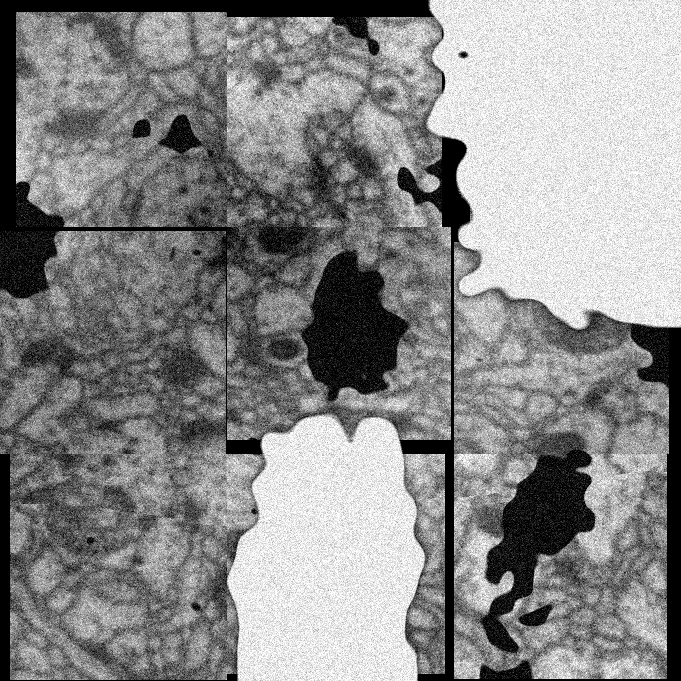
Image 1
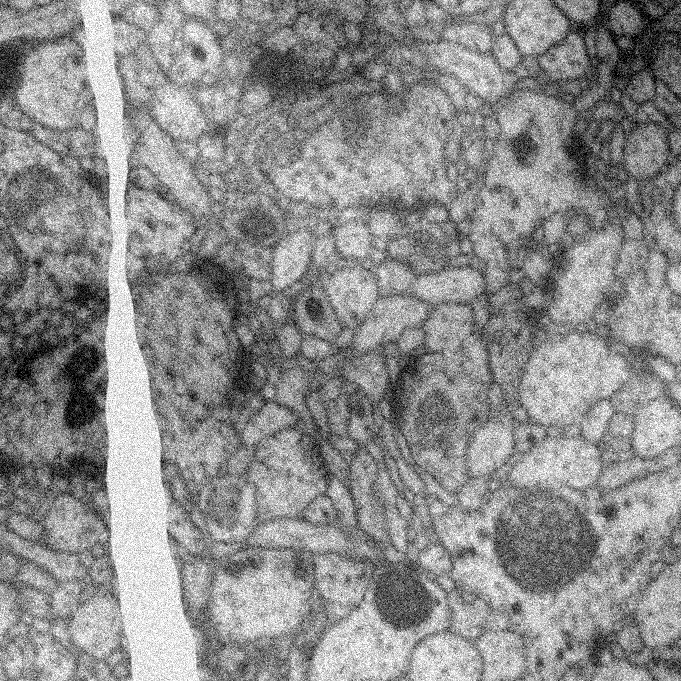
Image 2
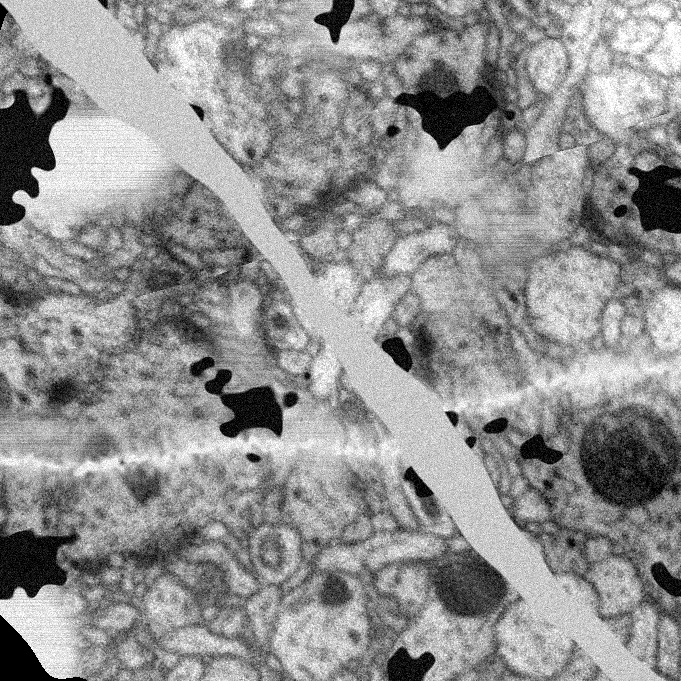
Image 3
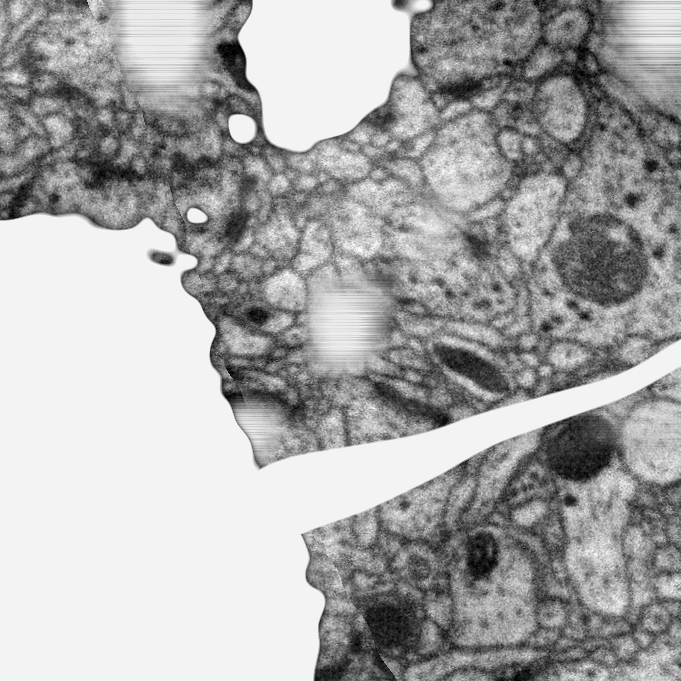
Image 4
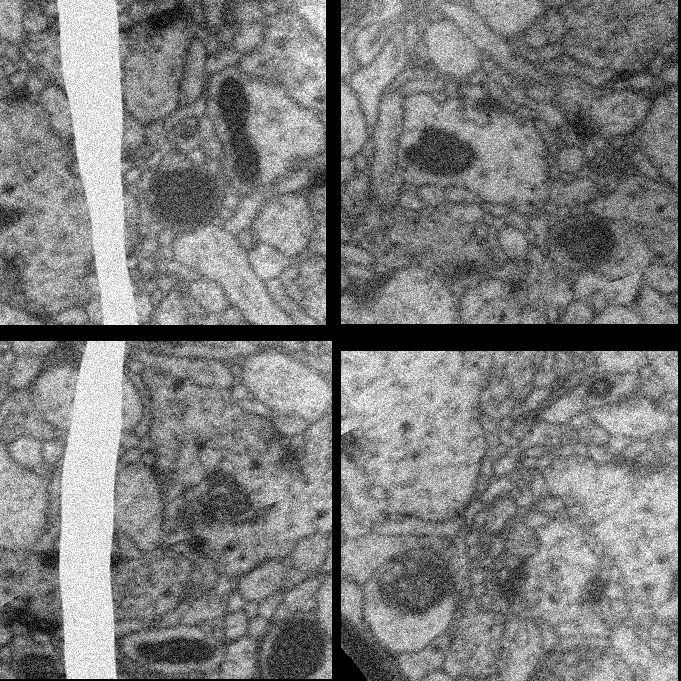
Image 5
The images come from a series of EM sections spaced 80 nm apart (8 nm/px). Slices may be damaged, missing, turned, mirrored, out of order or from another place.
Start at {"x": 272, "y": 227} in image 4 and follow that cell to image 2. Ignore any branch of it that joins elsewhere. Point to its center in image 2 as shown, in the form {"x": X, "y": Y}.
{"x": 393, "y": 278}

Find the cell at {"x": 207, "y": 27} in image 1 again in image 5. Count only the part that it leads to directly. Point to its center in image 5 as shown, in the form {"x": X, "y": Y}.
{"x": 367, "y": 85}

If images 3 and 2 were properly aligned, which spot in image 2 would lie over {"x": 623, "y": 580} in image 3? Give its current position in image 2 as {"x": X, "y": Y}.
{"x": 508, "y": 657}

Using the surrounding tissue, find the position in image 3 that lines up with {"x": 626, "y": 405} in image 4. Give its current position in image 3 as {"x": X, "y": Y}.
{"x": 555, "y": 562}

